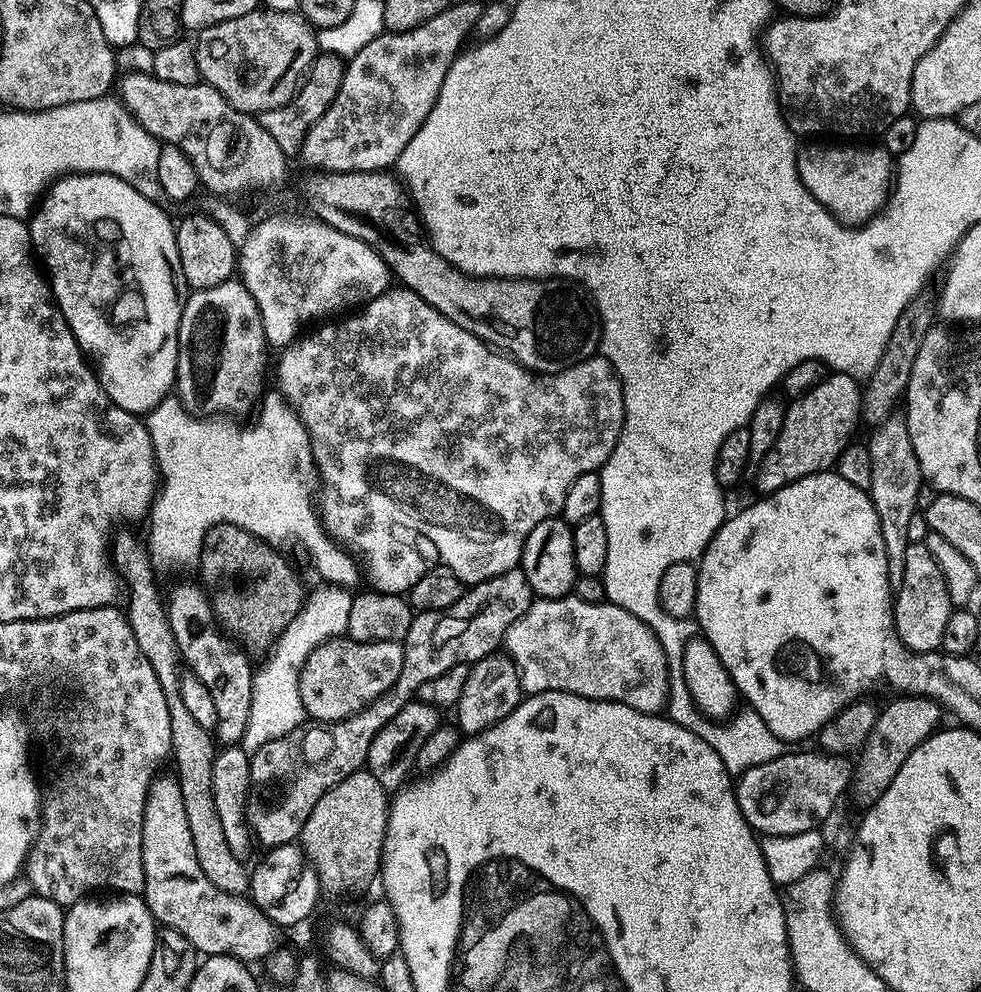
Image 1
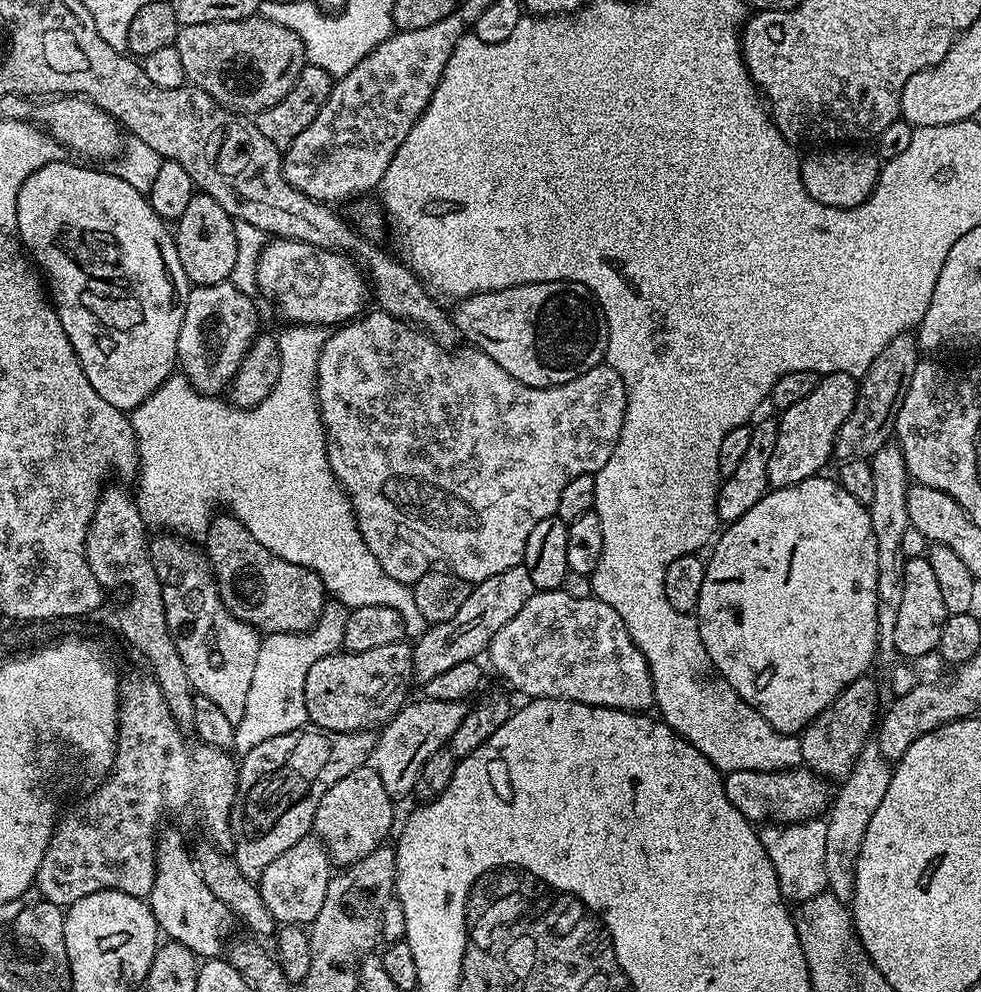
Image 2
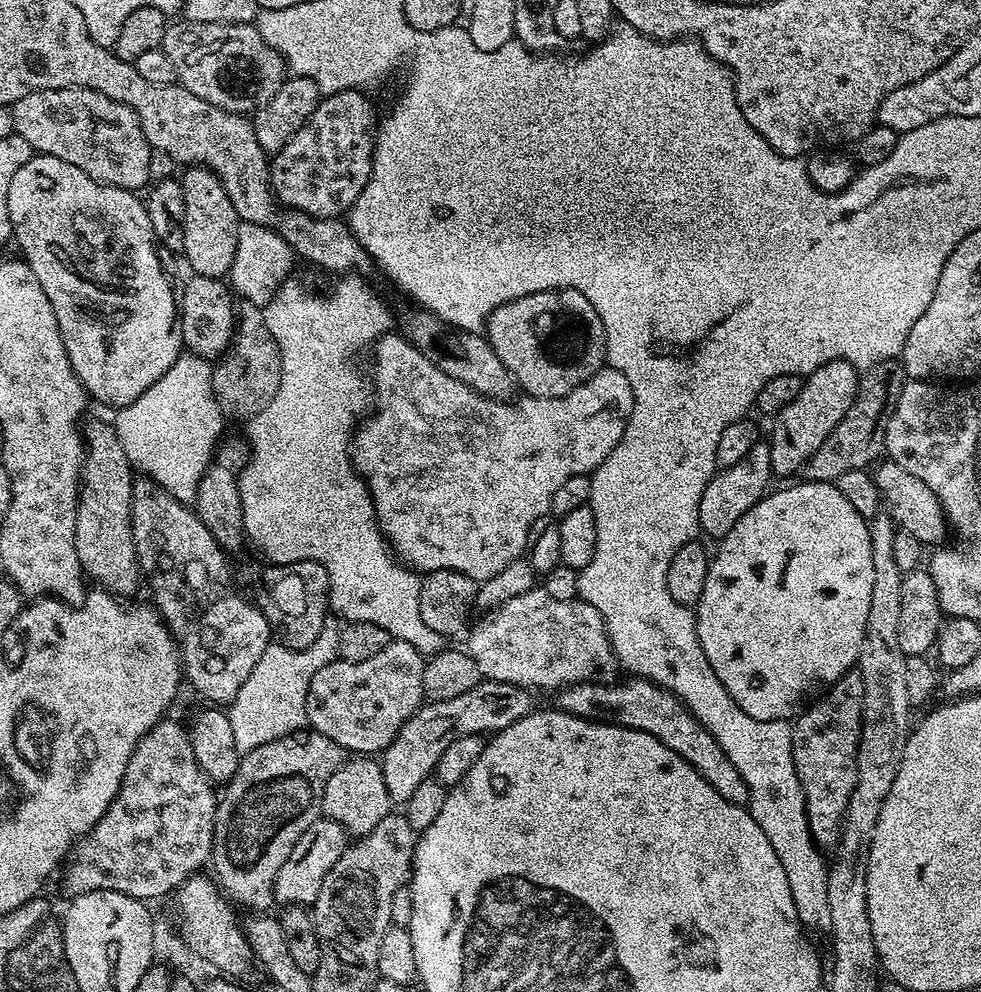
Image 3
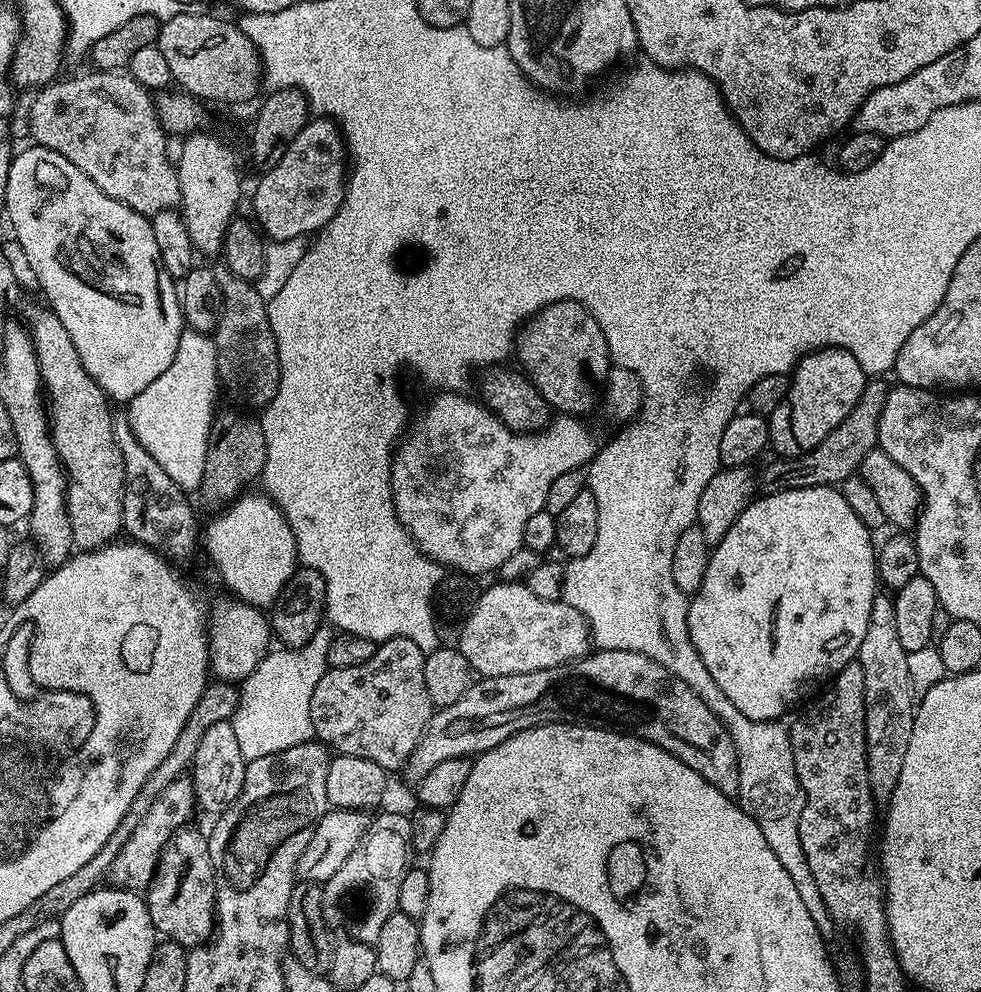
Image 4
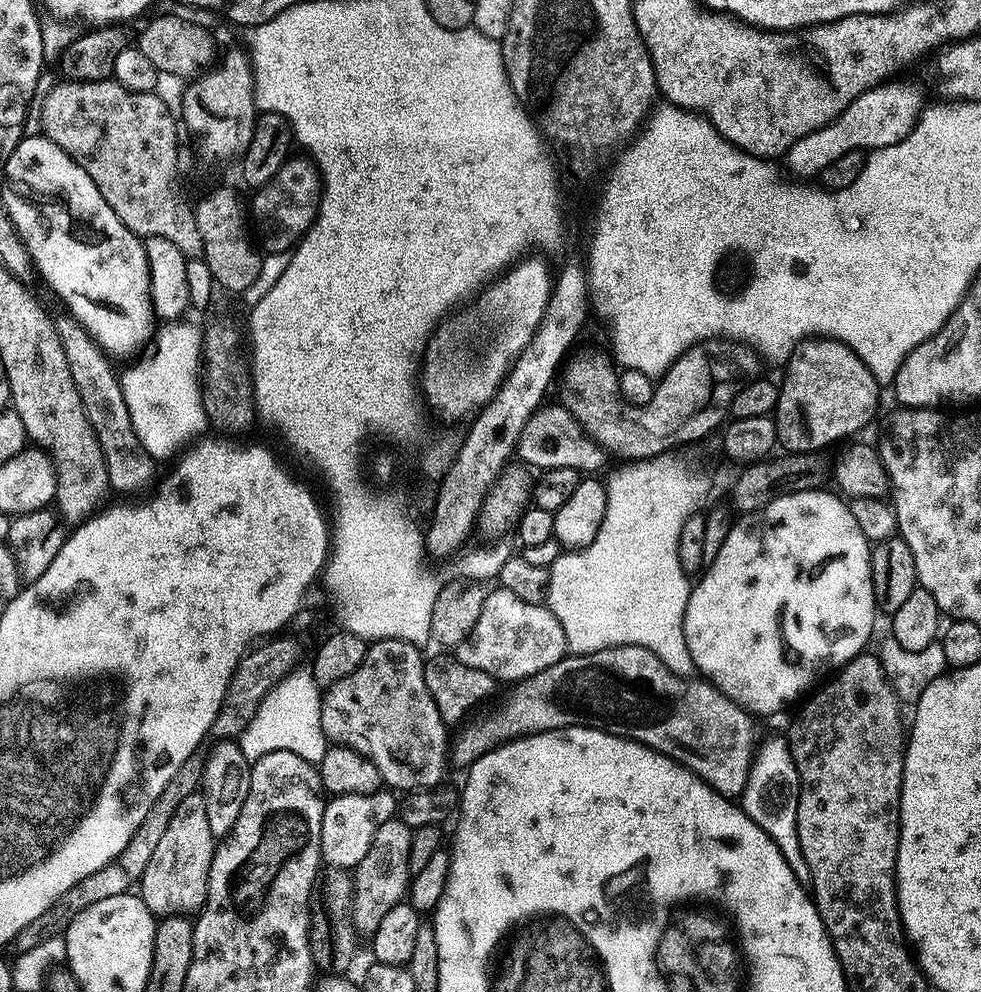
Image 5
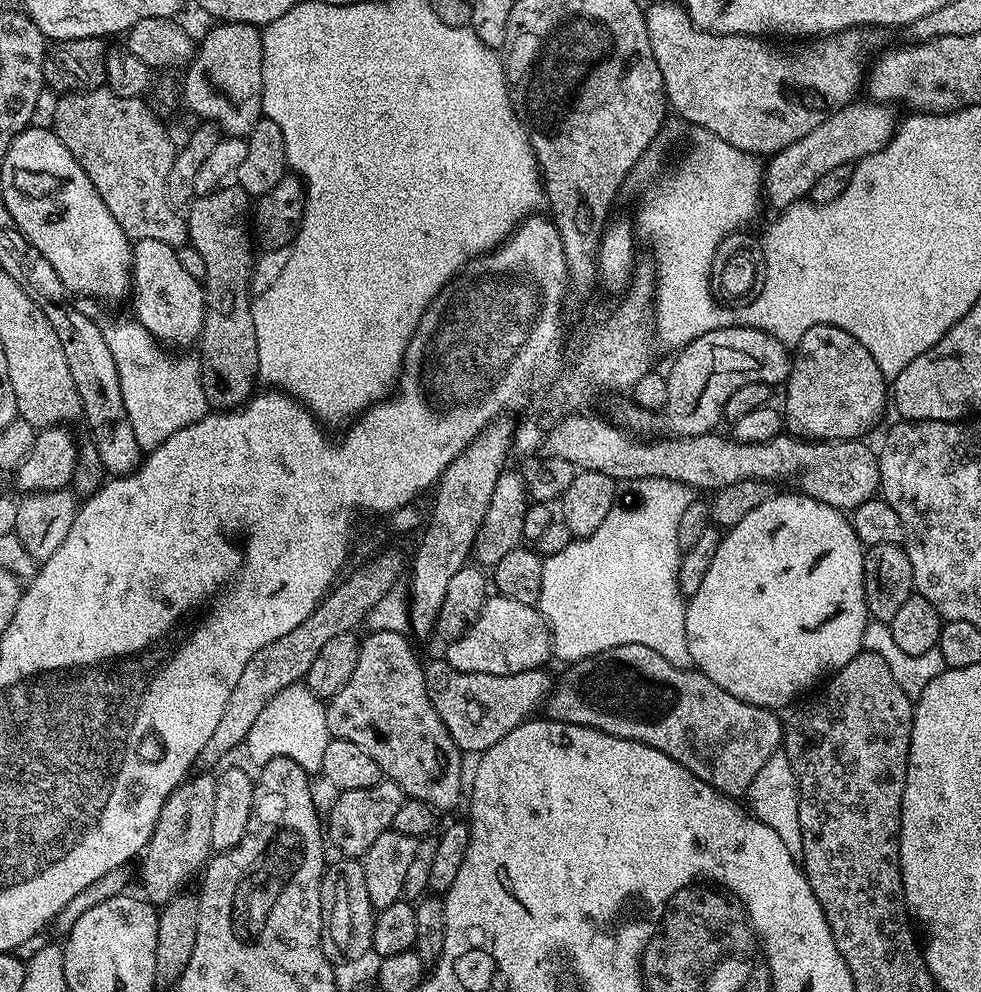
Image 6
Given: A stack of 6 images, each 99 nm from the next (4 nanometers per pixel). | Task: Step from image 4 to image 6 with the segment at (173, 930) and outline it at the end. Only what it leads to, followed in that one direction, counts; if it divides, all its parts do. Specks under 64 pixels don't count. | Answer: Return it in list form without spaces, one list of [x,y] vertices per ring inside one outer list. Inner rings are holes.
[[[196,774],[185,779],[166,798],[152,830],[152,837],[142,853],[144,865],[140,876],[144,879],[144,892],[149,904],[163,906],[185,891],[192,879],[203,873],[213,855],[210,830],[214,822],[214,798],[216,797],[216,776]]]

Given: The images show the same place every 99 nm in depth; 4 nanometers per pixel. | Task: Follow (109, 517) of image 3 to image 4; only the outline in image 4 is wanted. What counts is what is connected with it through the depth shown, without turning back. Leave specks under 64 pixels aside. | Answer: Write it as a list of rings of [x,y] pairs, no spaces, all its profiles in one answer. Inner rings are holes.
[[[28,308],[24,312],[28,335],[38,358],[40,367],[40,382],[50,403],[46,411],[50,421],[52,444],[64,469],[66,480],[66,510],[72,531],[72,543],[77,549],[91,550],[102,548],[113,543],[116,535],[121,535],[124,527],[122,518],[122,494],[124,493],[124,455],[118,450],[118,442],[114,442],[112,425],[114,415],[108,410],[109,401],[94,378],[82,366],[82,358],[78,358],[78,350],[74,350],[74,342],[70,342],[70,334],[66,334],[66,326],[58,322],[51,308]]]

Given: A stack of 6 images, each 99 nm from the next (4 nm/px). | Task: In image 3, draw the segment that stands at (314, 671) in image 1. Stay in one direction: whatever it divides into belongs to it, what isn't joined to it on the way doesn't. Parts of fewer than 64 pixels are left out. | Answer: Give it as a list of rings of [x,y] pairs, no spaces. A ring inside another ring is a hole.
[[[391,640],[374,658],[363,662],[337,659],[314,674],[306,694],[311,731],[338,742],[348,754],[380,754],[398,730],[425,703],[422,670],[425,657],[410,642]]]

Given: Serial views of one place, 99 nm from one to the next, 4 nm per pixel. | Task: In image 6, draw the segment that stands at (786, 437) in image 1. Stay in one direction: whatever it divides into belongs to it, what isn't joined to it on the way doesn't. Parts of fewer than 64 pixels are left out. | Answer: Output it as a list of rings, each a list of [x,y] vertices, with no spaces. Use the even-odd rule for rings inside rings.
[[[829,324],[810,326],[810,330],[802,334],[790,360],[790,371],[784,390],[782,424],[787,435],[817,442],[867,437],[867,432],[879,422],[880,415],[884,412],[884,403],[889,403],[890,400],[889,385],[884,379],[882,370],[878,370],[878,362],[870,358],[870,350],[866,350],[862,342],[846,334],[846,330],[838,330],[838,326]]]

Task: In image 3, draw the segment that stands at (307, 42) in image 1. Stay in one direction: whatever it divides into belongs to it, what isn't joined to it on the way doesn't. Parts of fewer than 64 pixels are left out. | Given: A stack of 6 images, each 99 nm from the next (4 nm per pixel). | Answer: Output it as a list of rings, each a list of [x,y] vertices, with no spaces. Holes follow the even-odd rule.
[[[181,19],[179,22],[169,23],[162,47],[170,62],[174,62],[176,79],[180,87],[190,90],[190,94],[198,94],[198,98],[210,102],[210,106],[218,106],[222,111],[255,113],[257,108],[261,108],[266,102],[270,102],[270,98],[274,98],[274,94],[278,94],[286,79],[284,57],[278,49],[270,46],[270,42],[266,42],[266,38],[262,38],[255,23],[215,24]]]

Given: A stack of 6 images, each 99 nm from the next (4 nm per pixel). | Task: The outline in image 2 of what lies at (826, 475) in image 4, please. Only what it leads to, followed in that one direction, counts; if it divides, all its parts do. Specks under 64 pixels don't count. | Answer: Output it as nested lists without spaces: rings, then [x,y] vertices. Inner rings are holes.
[[[911,331],[899,332],[890,338],[890,342],[886,342],[886,347],[878,353],[878,358],[870,362],[870,370],[859,377],[854,410],[850,410],[850,418],[842,422],[832,447],[837,461],[868,460],[883,444],[893,439],[900,403],[904,401],[910,378],[914,378],[914,370],[921,359],[920,343]]]

